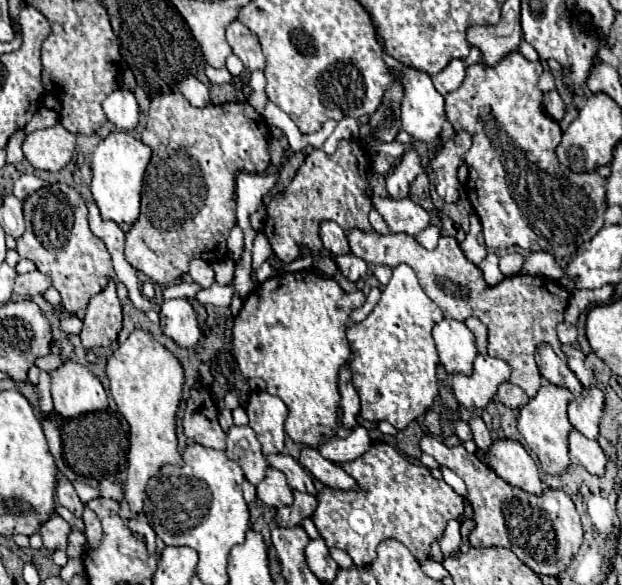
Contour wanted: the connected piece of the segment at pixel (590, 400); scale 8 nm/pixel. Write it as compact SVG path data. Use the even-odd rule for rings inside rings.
M584 388L580 394L576 394L576 400L568 406L570 424L586 438L596 440L602 420L602 408L604 392L598 388Z

